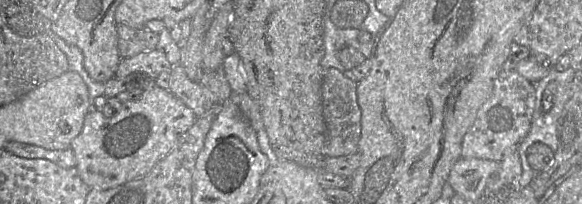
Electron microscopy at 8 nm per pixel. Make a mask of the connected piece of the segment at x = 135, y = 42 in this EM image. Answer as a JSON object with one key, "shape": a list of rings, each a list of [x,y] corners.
{"shape":[[[117,25],[118,52],[120,57],[129,58],[141,52],[156,49],[159,35],[145,28]]]}

